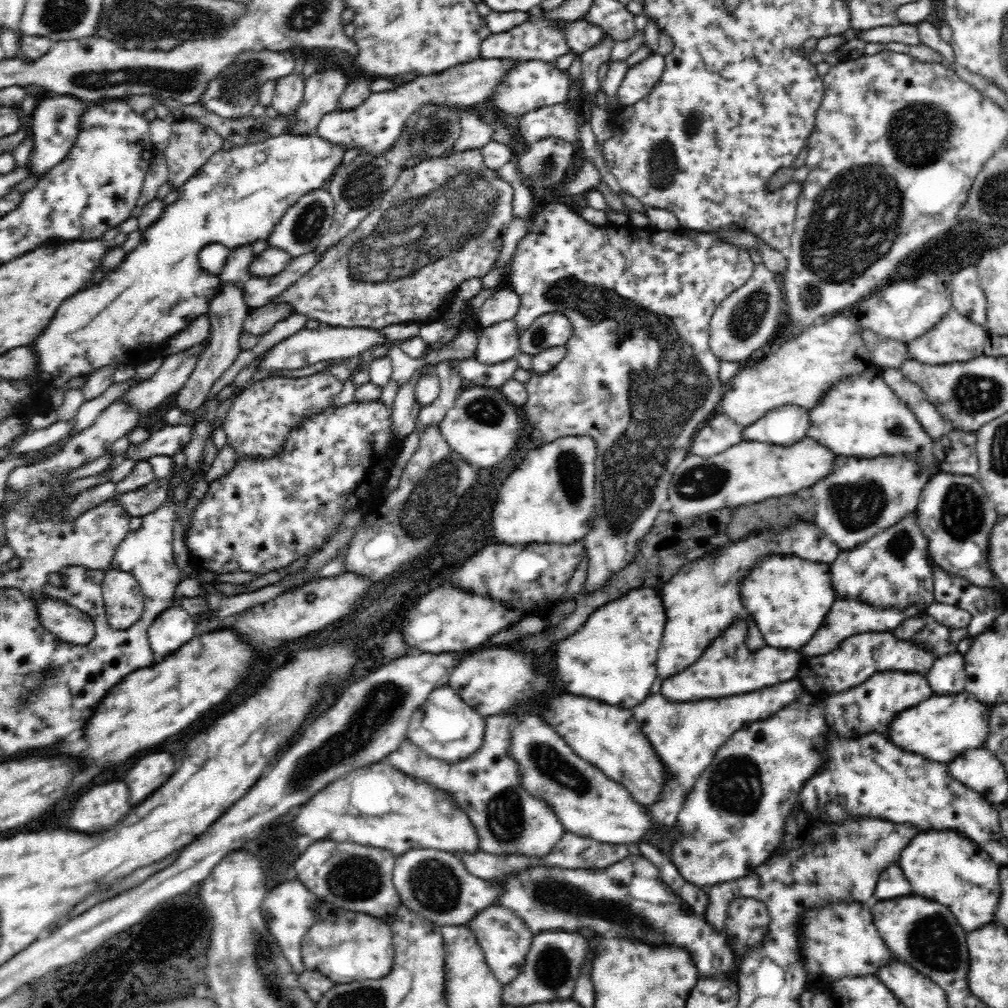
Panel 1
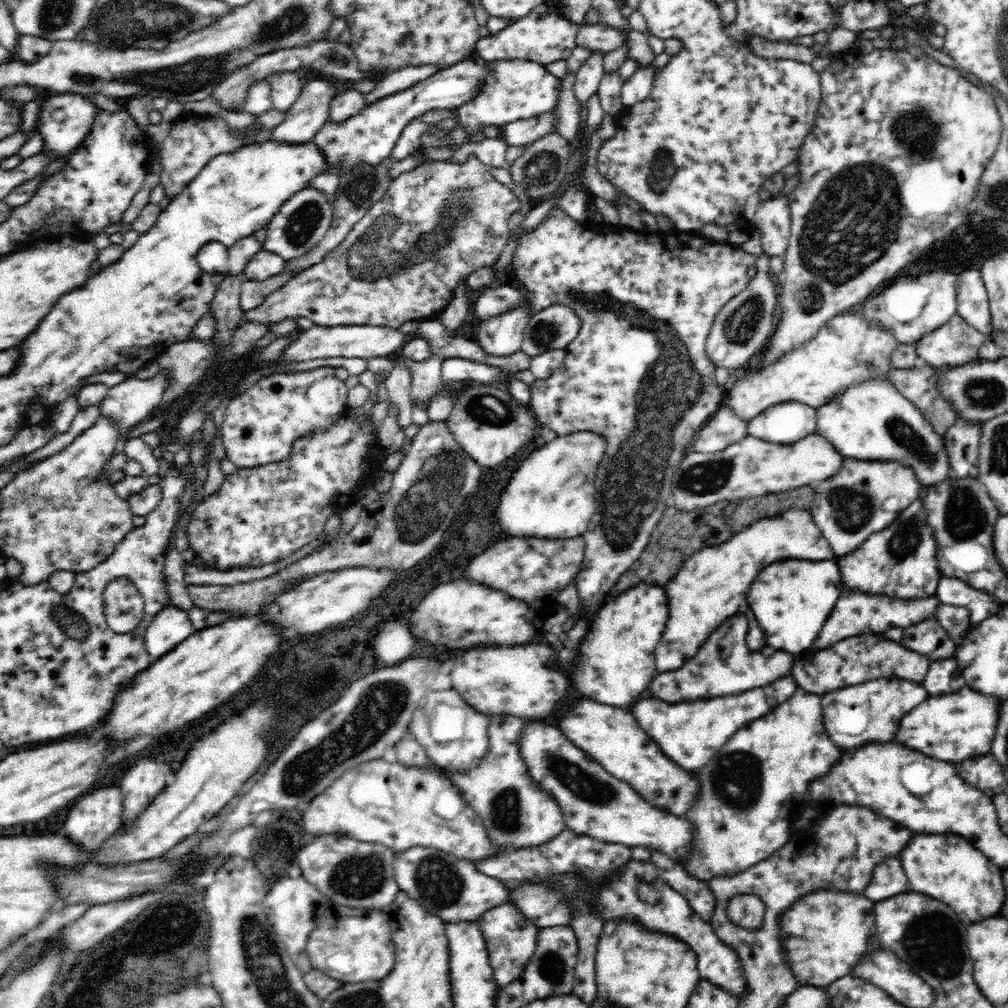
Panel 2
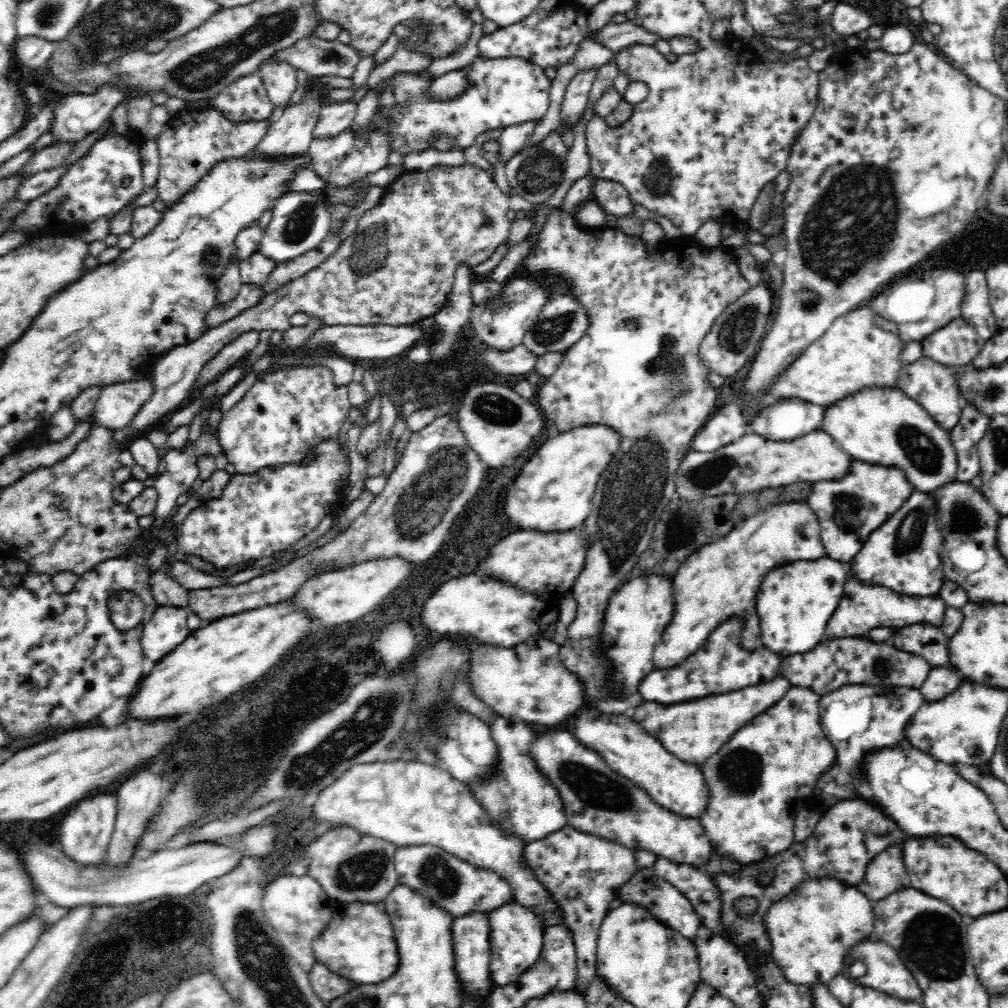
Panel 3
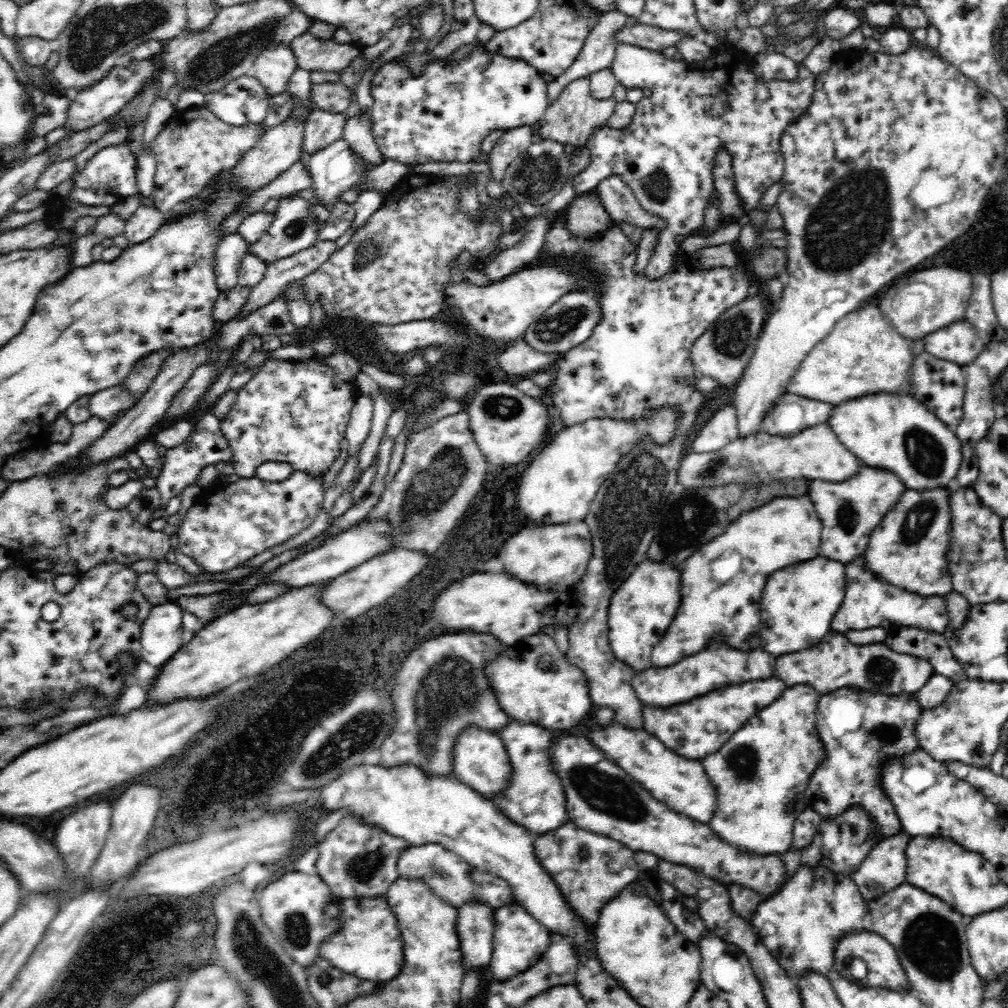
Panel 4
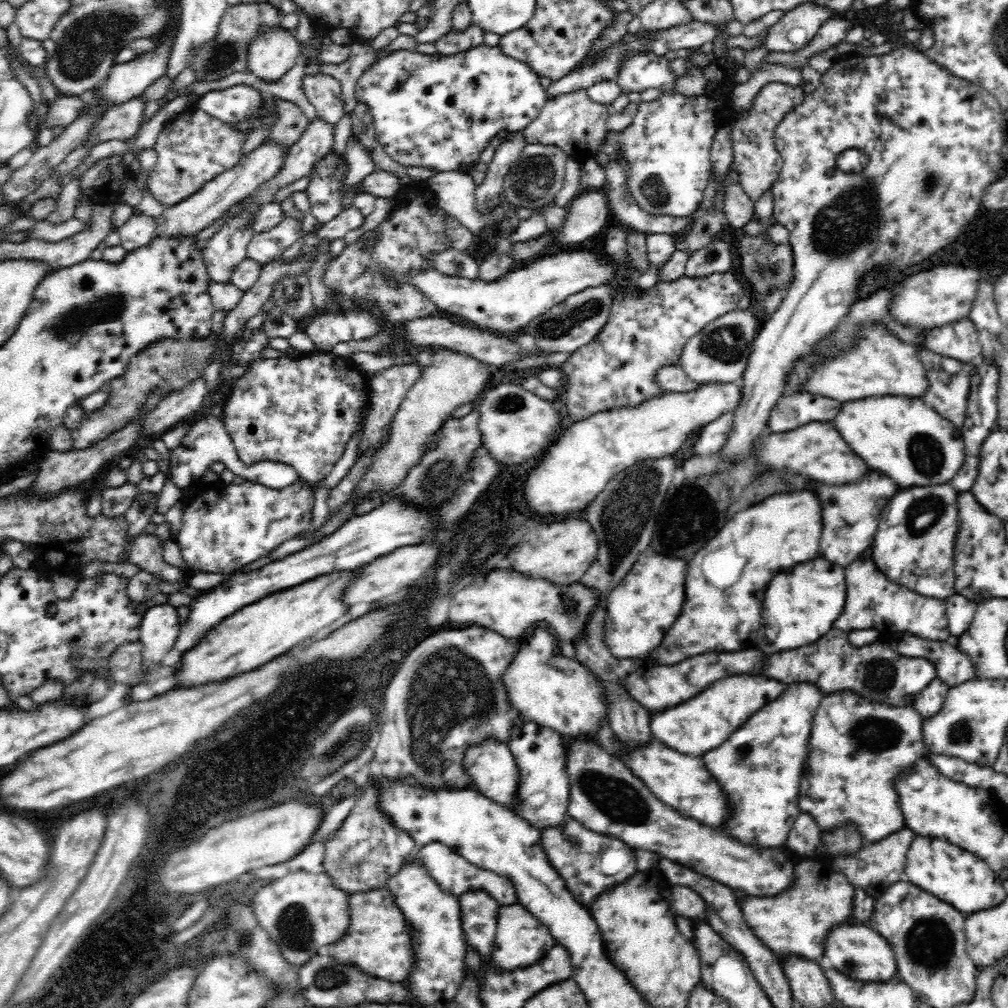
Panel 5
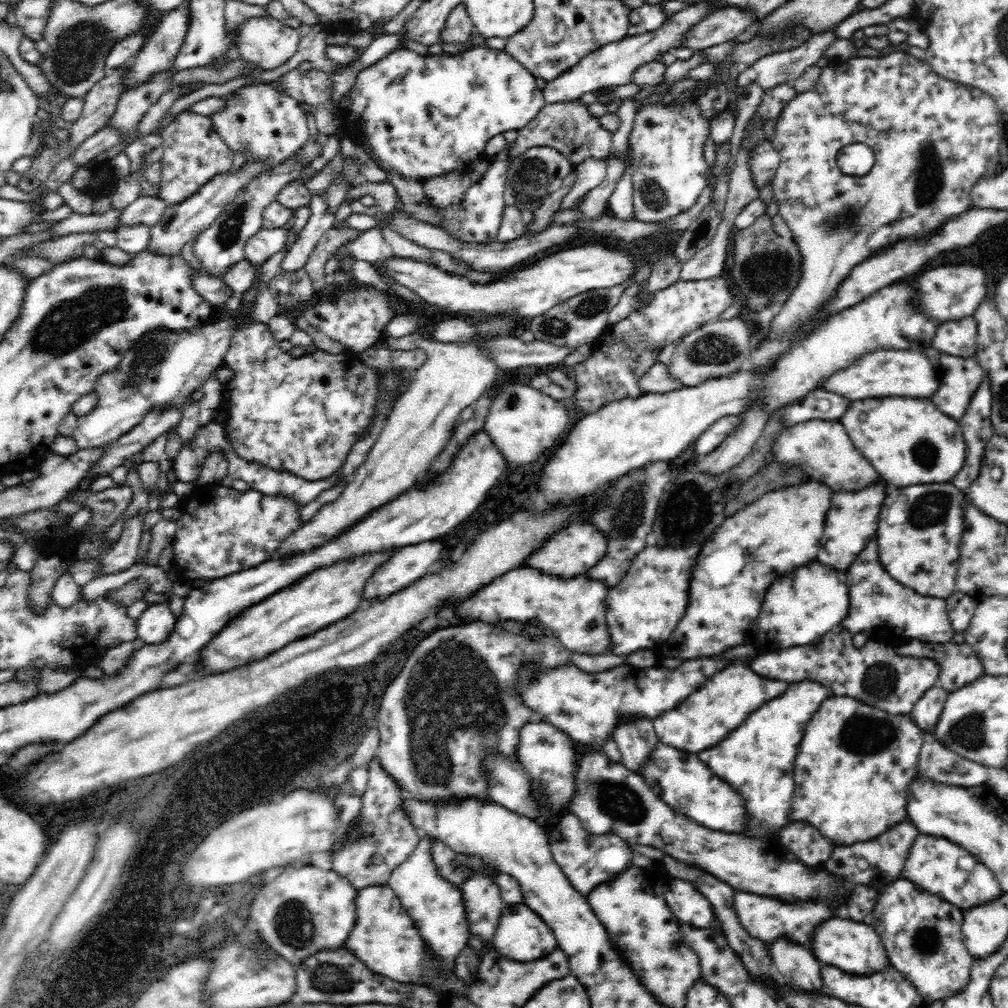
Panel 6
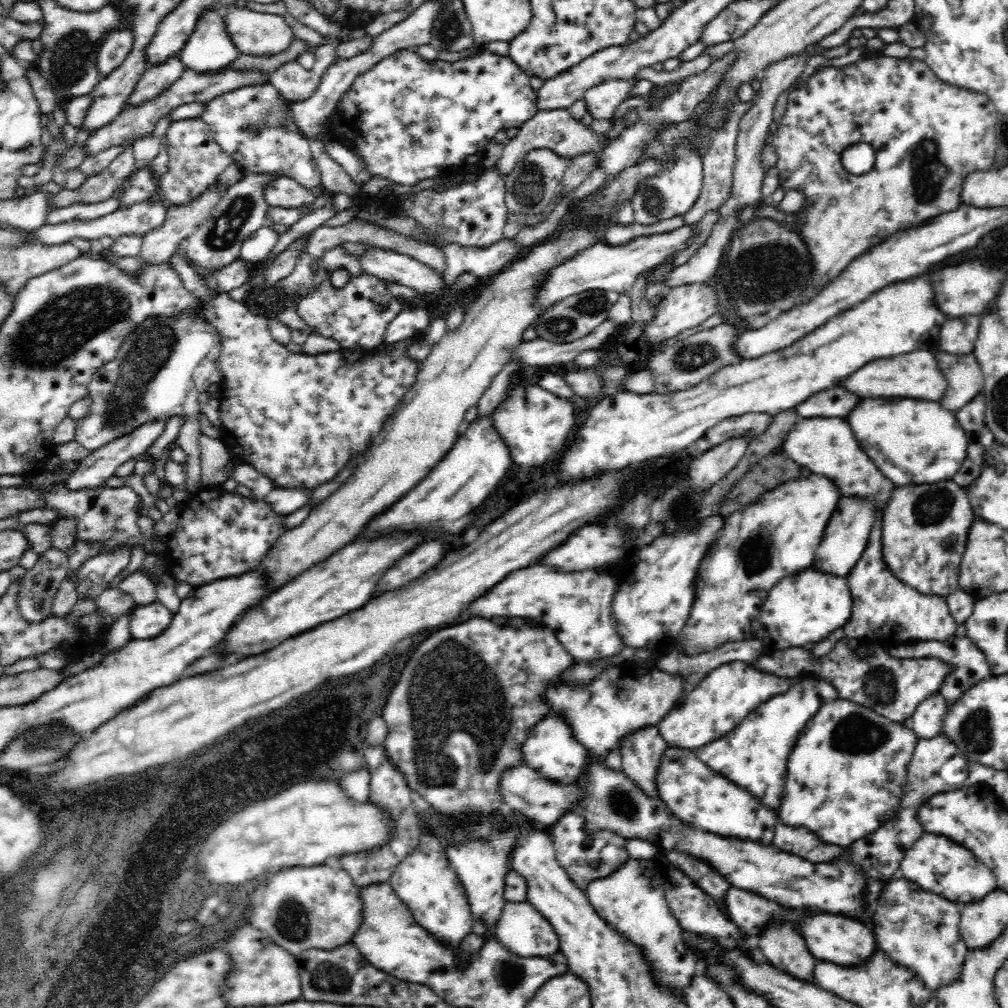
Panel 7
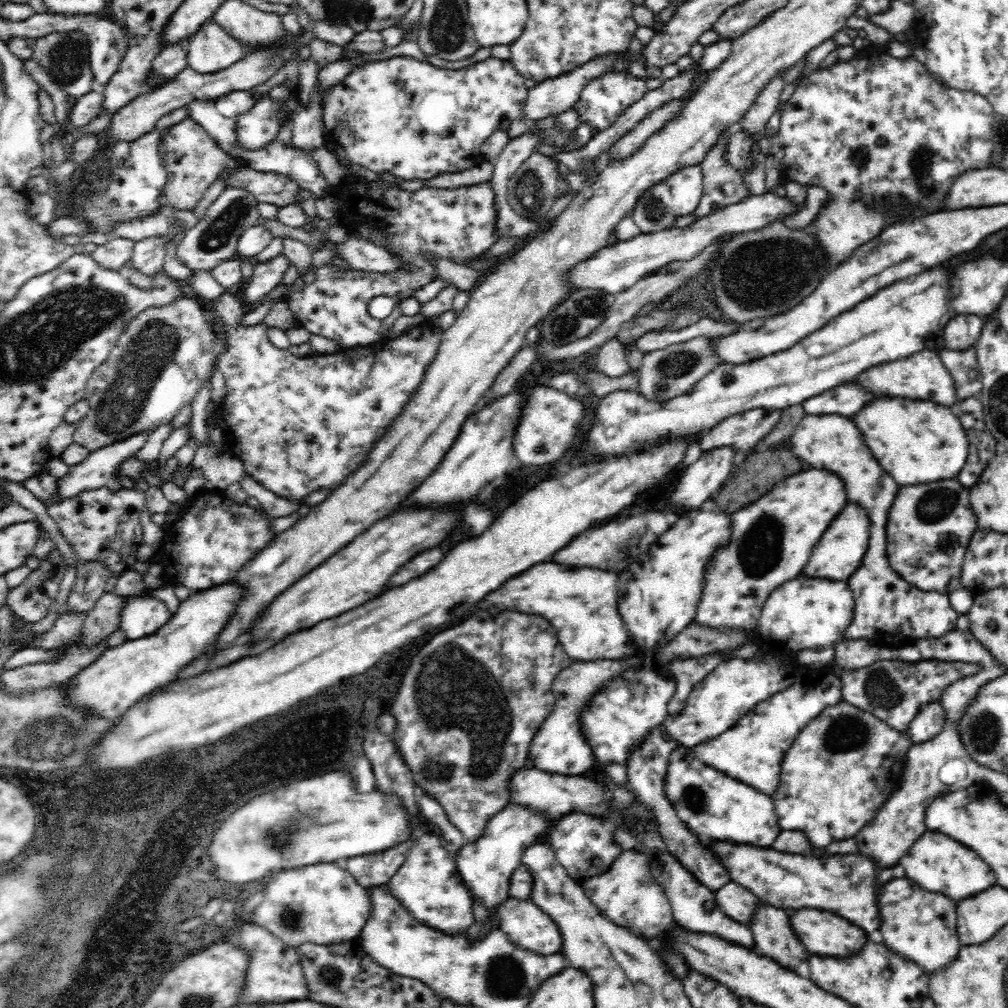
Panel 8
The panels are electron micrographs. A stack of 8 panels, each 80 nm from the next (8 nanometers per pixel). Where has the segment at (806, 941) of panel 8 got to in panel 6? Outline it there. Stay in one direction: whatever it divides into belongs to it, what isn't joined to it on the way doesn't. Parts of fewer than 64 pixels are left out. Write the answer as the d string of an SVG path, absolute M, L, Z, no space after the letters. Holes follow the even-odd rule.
M844 917L832 918L816 928L813 938L813 955L826 966L839 968L848 974L869 977L885 971L891 961L883 940L875 929L866 922L858 923Z

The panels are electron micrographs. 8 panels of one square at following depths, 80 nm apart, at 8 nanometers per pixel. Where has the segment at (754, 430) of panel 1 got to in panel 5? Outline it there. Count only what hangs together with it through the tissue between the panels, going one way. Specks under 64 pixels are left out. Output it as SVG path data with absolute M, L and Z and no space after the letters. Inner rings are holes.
M806 393L784 394L768 417L767 432L788 432L809 422L832 422L843 404Z

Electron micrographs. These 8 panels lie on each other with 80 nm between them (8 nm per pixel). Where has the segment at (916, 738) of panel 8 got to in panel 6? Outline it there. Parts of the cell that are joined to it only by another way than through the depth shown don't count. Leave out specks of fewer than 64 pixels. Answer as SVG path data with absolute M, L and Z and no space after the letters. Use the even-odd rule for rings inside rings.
M934 684L934 686L924 691L924 694L913 706L910 715L926 735L934 730L934 724L938 724L938 718L943 710L947 696L947 690Z

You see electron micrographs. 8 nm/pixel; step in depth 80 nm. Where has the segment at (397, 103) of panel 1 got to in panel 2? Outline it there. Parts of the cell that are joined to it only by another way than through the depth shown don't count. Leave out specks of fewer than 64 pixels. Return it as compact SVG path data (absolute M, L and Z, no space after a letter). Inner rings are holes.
M478 56L457 62L454 66L440 69L436 74L428 76L404 88L400 92L380 96L376 102L364 106L356 116L348 116L342 122L326 121L322 128L314 135L313 141L324 153L327 160L327 170L336 168L342 162L342 170L348 170L360 162L378 164L391 156L393 148L401 137L404 127L414 117L424 114L432 108L457 109L470 102L483 88L491 61Z

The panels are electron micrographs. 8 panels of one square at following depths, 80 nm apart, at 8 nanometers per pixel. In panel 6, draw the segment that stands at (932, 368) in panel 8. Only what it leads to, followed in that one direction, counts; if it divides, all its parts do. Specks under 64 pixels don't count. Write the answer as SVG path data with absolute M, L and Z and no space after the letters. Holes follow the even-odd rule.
M874 348L872 352L866 352L858 356L848 366L830 372L819 385L820 390L838 394L848 400L864 400L864 398L880 398L902 396L911 398L932 397L939 388L938 376L932 371L932 365L928 357L922 352L916 352L912 348Z

